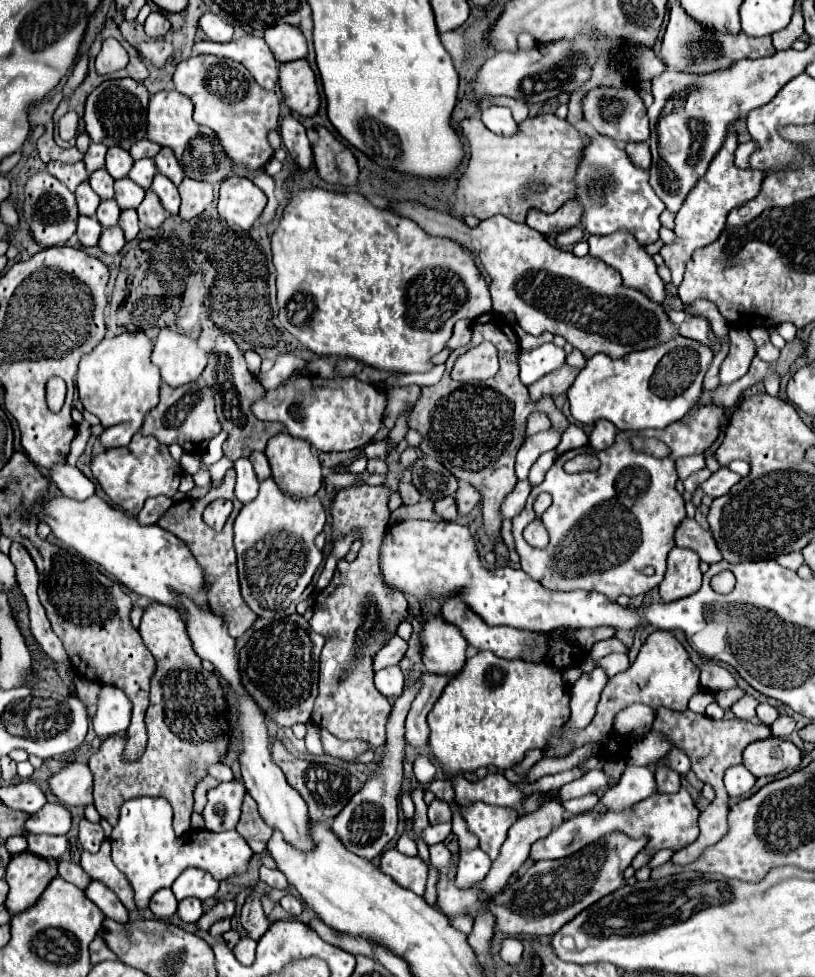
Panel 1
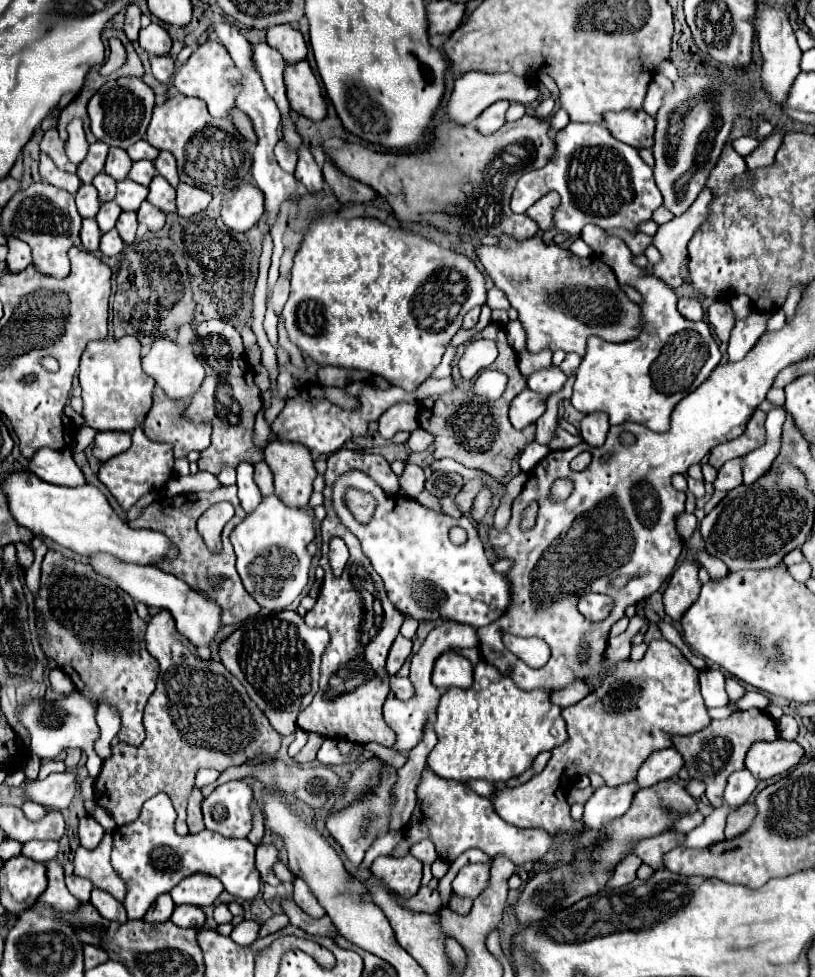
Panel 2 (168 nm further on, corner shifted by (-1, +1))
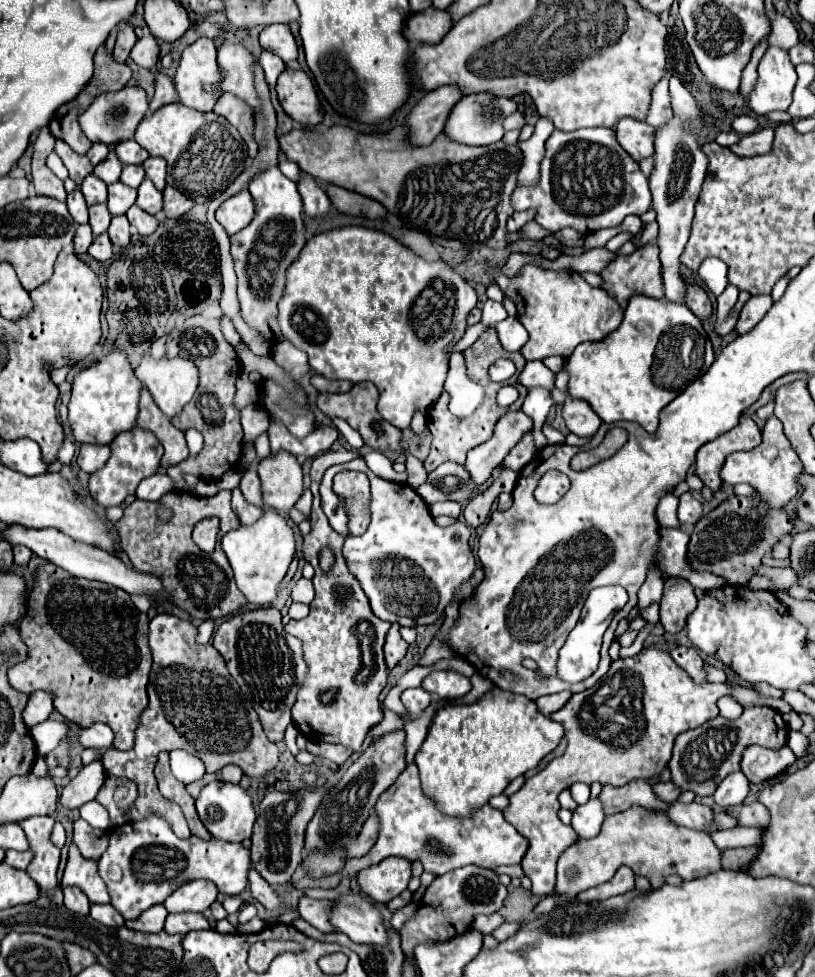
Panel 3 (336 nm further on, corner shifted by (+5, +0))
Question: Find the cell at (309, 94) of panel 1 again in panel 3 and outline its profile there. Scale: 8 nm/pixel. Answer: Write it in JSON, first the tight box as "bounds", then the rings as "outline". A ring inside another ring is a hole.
{"bounds":[276,68,324,126],"outline":[[[286,68],[278,78],[276,92],[284,112],[292,120],[302,122],[306,126],[316,126],[322,122],[324,114],[320,112],[314,84],[306,72]]]}

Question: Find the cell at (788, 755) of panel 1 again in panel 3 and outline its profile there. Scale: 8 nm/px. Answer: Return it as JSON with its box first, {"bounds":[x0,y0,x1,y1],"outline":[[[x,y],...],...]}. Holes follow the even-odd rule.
{"bounds":[742,746,796,784],"outline":[[[750,746],[744,750],[742,772],[752,784],[762,784],[796,762],[796,756],[788,746],[780,750],[766,750],[762,746]]]}

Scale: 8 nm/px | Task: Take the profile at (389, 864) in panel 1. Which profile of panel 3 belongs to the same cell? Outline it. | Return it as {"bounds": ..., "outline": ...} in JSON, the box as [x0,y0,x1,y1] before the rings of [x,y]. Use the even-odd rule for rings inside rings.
{"bounds":[356,856,410,904],"outline":[[[388,856],[380,864],[362,870],[356,880],[362,894],[370,896],[374,902],[388,904],[392,898],[406,890],[410,882],[410,862],[404,858]]]}

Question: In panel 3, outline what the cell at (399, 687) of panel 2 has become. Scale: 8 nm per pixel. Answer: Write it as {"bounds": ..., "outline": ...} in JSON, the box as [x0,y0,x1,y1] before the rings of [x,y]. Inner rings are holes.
{"bounds":[402,688,432,718],"outline":[[[410,688],[402,692],[402,704],[412,718],[418,718],[432,702],[432,696],[424,688]]]}

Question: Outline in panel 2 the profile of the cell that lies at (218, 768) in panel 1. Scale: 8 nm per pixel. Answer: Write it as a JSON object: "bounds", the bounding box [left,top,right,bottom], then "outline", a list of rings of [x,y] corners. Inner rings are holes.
{"bounds":[196,769,218,787],"outline":[[[200,769],[196,775],[196,787],[204,787],[208,783],[214,783],[218,779],[218,771],[216,769]]]}

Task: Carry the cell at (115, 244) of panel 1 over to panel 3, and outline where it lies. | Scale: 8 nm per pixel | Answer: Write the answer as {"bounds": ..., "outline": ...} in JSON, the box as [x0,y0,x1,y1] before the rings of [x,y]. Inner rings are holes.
{"bounds":[88,234,112,262],"outline":[[[100,234],[98,238],[94,238],[94,242],[88,248],[88,254],[100,262],[106,262],[112,258],[112,242],[108,238],[108,234]]]}

